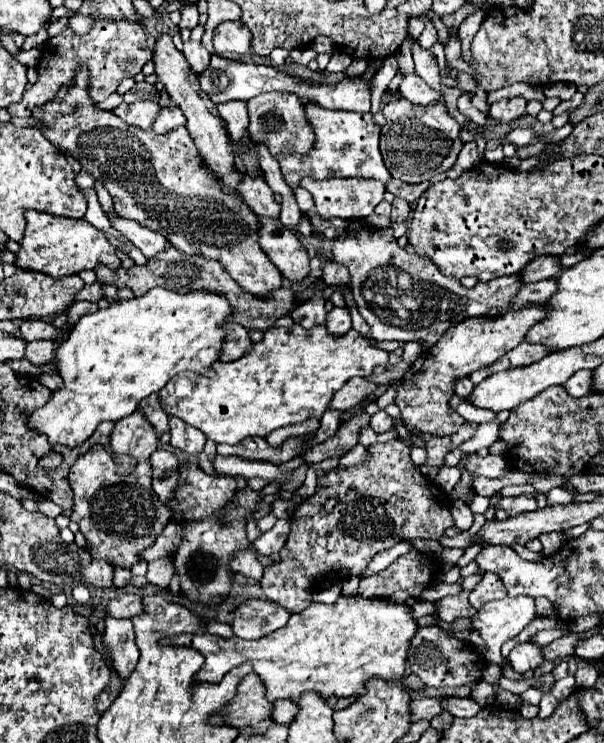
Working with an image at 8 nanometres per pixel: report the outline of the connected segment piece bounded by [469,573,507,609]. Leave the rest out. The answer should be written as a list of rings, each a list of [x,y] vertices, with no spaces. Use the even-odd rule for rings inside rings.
[[[485,573],[481,577],[481,581],[475,585],[475,589],[469,595],[469,603],[479,609],[483,603],[493,601],[493,599],[503,599],[507,595],[505,585],[501,583],[501,579],[493,573]]]

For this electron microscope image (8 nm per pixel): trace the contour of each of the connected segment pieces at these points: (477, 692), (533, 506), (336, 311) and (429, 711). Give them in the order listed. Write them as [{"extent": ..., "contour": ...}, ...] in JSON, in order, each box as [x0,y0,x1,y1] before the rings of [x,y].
[{"extent":[471,681,495,707],"contour":[[[479,681],[475,687],[473,687],[473,693],[471,693],[471,699],[475,703],[481,703],[481,707],[487,707],[495,701],[495,687],[485,683],[485,681]]]},{"extent":[495,495,538,521],"contour":[[[519,495],[519,497],[503,497],[497,505],[497,513],[495,519],[503,521],[509,519],[513,515],[535,511],[538,509],[537,501],[532,496]]]},{"extent":[325,307,351,335],"contour":[[[333,307],[333,309],[327,313],[325,327],[327,327],[329,335],[345,335],[345,333],[351,329],[349,309],[347,309],[347,307],[343,307],[343,309]]]},{"extent":[411,697,441,723],"contour":[[[421,697],[421,699],[413,699],[411,701],[411,723],[419,721],[419,719],[427,719],[431,721],[435,715],[439,715],[441,709],[441,697],[431,699],[431,697]]]}]

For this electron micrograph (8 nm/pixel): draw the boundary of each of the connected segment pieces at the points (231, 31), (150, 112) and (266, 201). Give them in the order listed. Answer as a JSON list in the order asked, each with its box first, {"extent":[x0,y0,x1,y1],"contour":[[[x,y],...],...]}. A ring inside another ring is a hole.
[{"extent":[213,21,251,53],"contour":[[[225,21],[215,27],[213,45],[219,53],[251,53],[251,31],[241,21]]]},{"extent":[111,101,159,131],"contour":[[[135,101],[135,103],[121,103],[119,107],[111,109],[119,119],[123,119],[129,125],[137,125],[145,131],[151,129],[151,123],[159,111],[159,105],[155,101]]]},{"extent":[237,175,279,219],"contour":[[[243,175],[241,183],[237,185],[237,193],[243,197],[243,201],[261,217],[279,219],[279,203],[273,199],[273,191],[265,183],[263,177],[249,177]]]}]

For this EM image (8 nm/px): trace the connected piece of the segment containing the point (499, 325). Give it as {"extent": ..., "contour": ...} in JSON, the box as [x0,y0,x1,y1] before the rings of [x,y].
{"extent":[395,305,547,435],"contour":[[[529,305],[519,311],[511,311],[497,319],[491,317],[473,317],[465,319],[463,323],[445,331],[445,335],[435,343],[431,349],[423,351],[419,359],[411,365],[409,373],[401,379],[397,387],[395,403],[401,409],[403,425],[407,427],[409,435],[451,435],[455,433],[465,419],[449,407],[449,397],[453,395],[453,385],[457,379],[467,377],[469,373],[489,367],[519,343],[525,341],[527,331],[545,317],[547,309],[543,305]]]}

